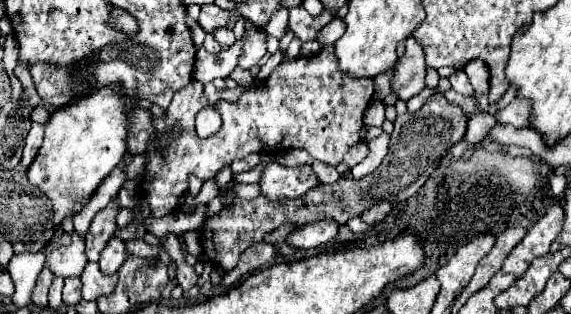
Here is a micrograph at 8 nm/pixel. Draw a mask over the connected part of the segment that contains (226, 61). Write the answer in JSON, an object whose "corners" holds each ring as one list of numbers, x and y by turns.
{"corners":[[244,32,242,39,238,40,235,45,231,45,229,49,223,49,221,53,210,54,198,47,195,59,195,75,193,79,201,85,211,83,213,79,229,77,231,71,237,65,237,57,241,55,241,45,246,38]]}

